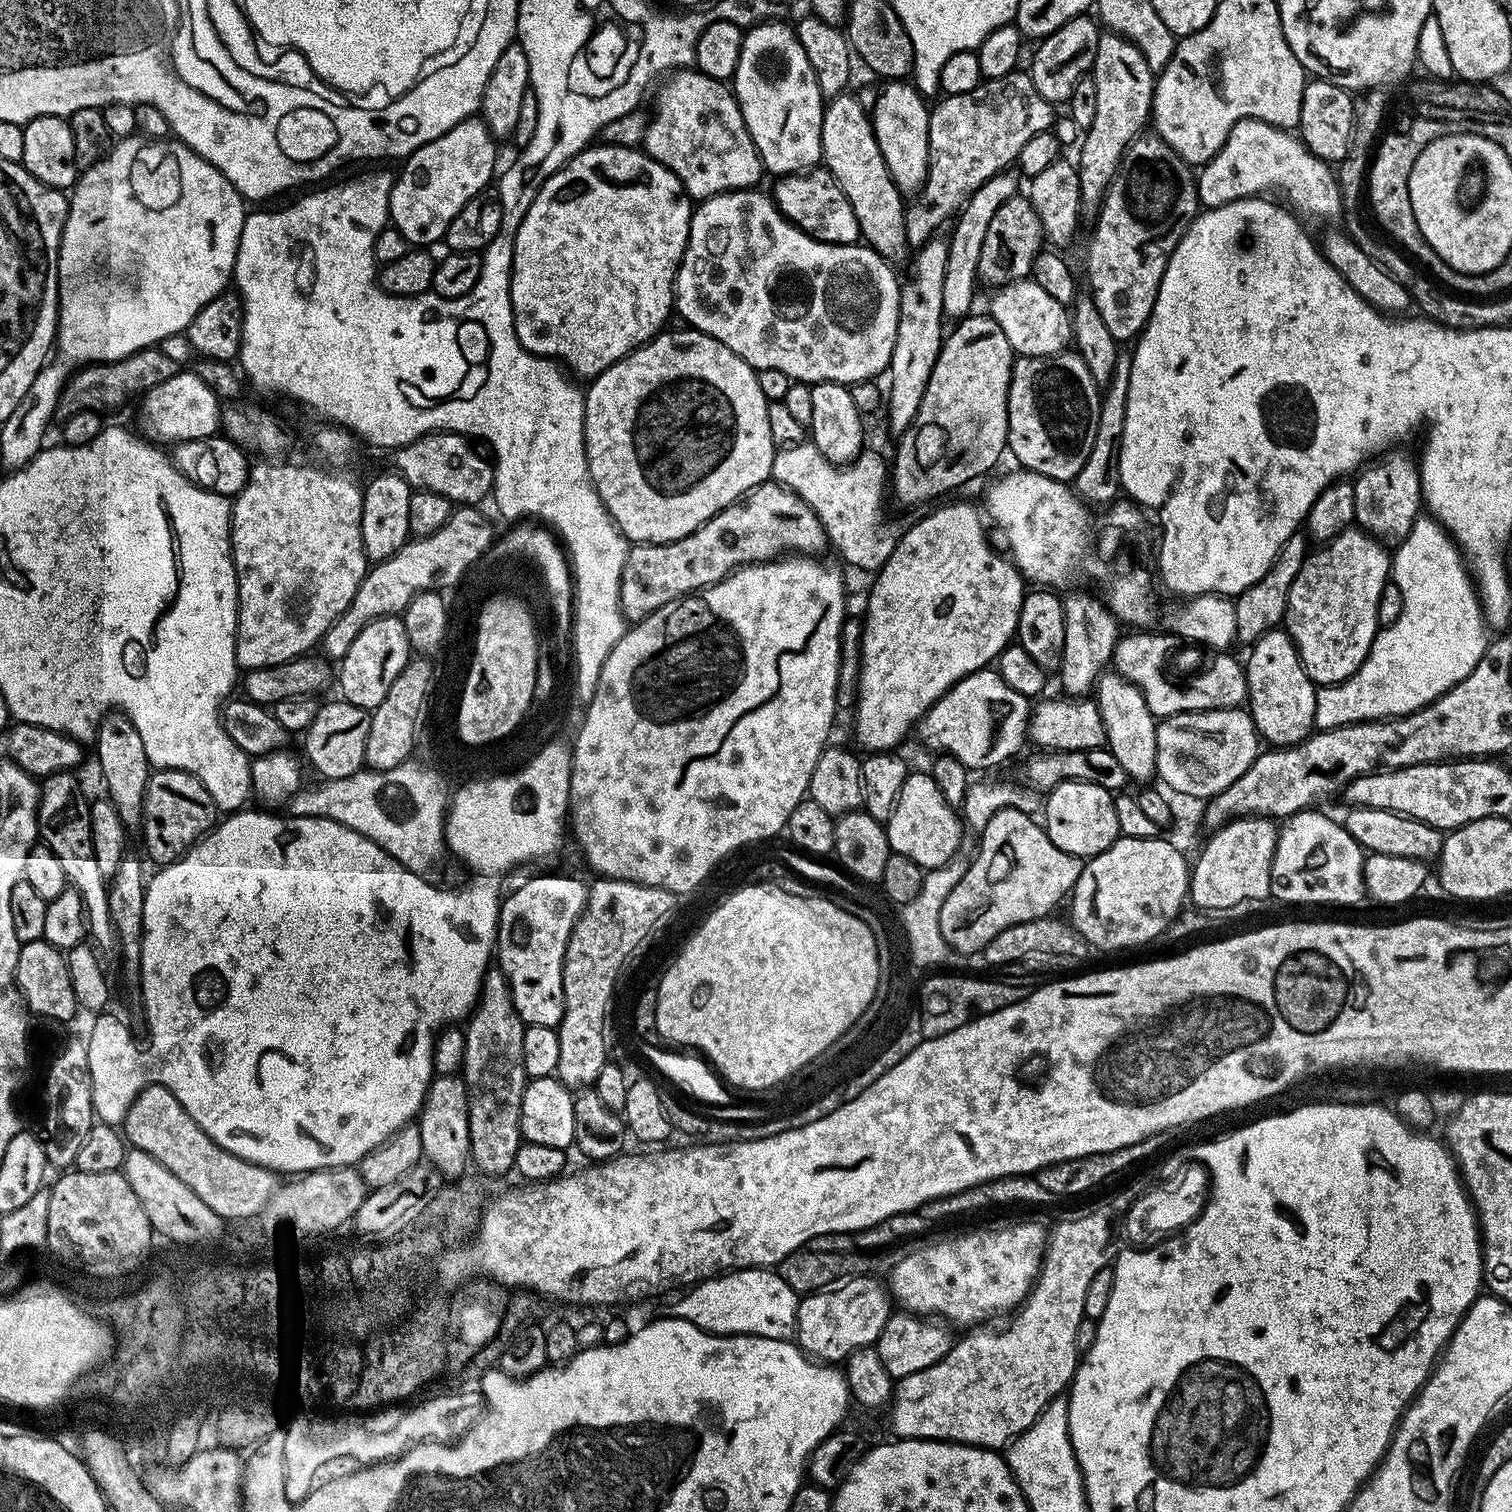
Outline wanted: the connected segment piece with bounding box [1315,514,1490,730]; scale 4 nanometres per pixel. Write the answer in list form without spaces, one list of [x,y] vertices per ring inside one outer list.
[[[1421,514],[1410,534],[1406,534],[1404,541],[1395,545],[1390,556],[1390,580],[1398,586],[1398,590],[1402,590],[1402,614],[1398,614],[1398,622],[1377,631],[1368,657],[1353,676],[1340,684],[1317,687],[1317,729],[1341,728],[1347,724],[1361,724],[1364,720],[1390,720],[1417,712],[1458,686],[1458,682],[1462,682],[1462,678],[1466,678],[1470,670],[1478,666],[1482,654],[1488,649],[1490,628],[1484,619],[1478,589],[1465,557],[1455,540],[1431,515]]]

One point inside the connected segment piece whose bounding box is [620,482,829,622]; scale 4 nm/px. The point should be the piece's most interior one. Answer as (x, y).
(771, 522)

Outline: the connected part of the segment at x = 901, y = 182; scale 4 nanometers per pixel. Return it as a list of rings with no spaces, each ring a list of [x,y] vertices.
[[[888,82],[876,97],[872,129],[886,158],[886,170],[902,194],[915,194],[923,188],[928,177],[928,114],[929,105],[919,88],[908,82]]]

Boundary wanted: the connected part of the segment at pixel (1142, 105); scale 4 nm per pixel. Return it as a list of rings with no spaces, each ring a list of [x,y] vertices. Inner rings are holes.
[[[1105,31],[1098,42],[1098,54],[1092,63],[1090,77],[1097,91],[1094,122],[1079,141],[1080,203],[1085,213],[1092,214],[1100,207],[1106,190],[1120,165],[1124,151],[1141,135],[1144,123],[1152,115],[1154,73],[1138,46],[1117,32]]]

